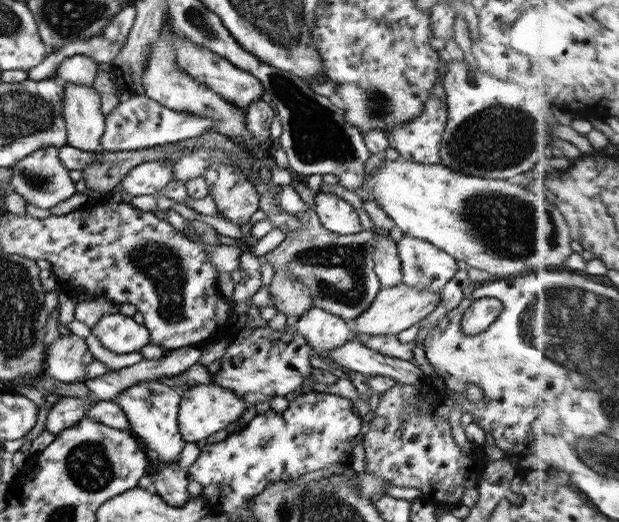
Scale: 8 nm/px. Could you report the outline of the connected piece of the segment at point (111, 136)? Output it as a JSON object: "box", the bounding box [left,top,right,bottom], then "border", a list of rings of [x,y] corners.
{"box":[99,95,215,152],"border":[[[132,95],[119,102],[104,119],[104,128],[100,138],[99,150],[106,152],[136,151],[156,145],[168,145],[184,139],[199,137],[215,132],[214,119],[199,117],[188,112],[178,112],[154,102],[146,95]]]}

